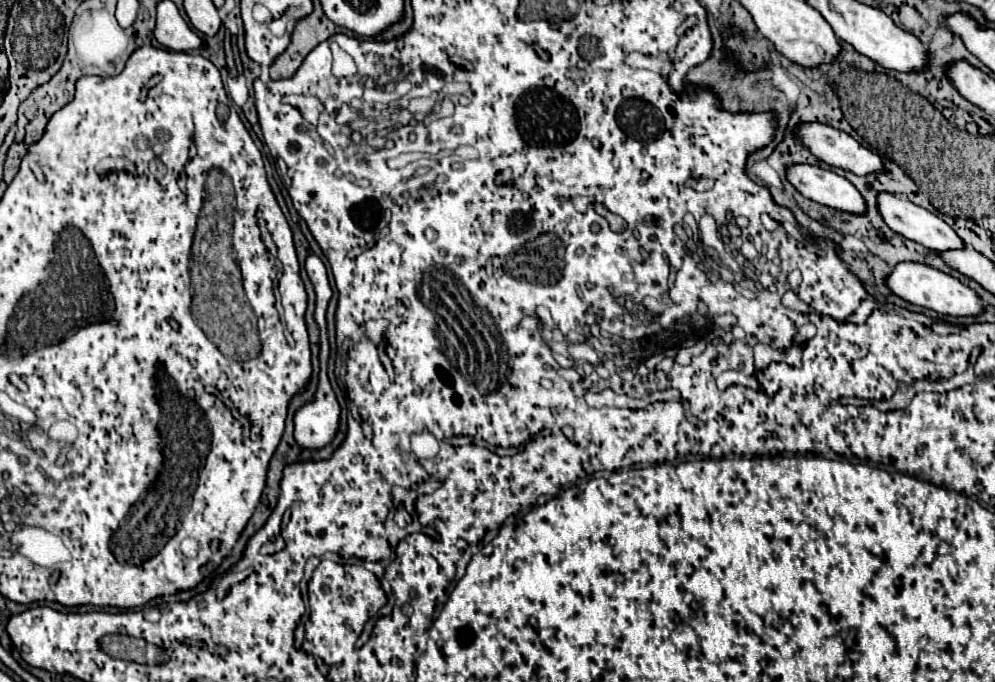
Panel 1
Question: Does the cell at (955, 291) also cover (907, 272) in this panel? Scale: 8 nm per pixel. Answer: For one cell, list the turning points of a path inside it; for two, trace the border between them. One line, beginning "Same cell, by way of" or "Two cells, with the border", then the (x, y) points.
Same cell, by way of (929, 285)

